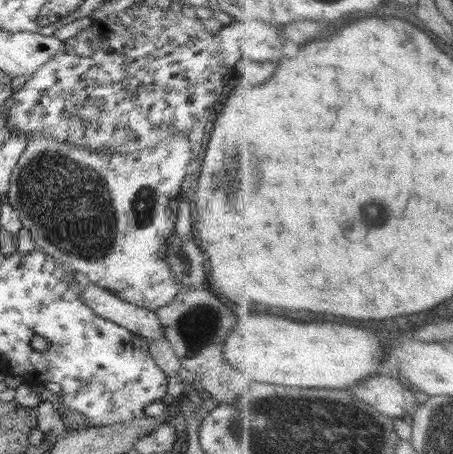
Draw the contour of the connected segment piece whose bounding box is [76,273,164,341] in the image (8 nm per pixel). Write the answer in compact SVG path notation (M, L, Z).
M82 273L76 274L78 286L82 288L80 296L94 314L130 330L134 335L146 340L162 339L164 329L154 311L140 308L114 296L87 279Z

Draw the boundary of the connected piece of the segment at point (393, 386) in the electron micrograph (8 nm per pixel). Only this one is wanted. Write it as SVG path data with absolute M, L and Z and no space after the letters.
M391 375L371 376L350 390L362 400L370 403L382 414L388 414L394 419L409 419L418 412L418 396L413 387L404 386L402 379Z

